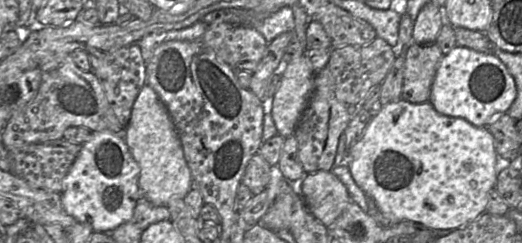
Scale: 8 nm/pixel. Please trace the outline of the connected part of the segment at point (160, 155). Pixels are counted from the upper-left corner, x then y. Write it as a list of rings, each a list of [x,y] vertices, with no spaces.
[[[147,84],[134,102],[129,124],[125,128],[125,142],[140,167],[141,197],[156,206],[166,207],[171,200],[184,199],[192,183],[192,173],[173,121],[156,92]]]

